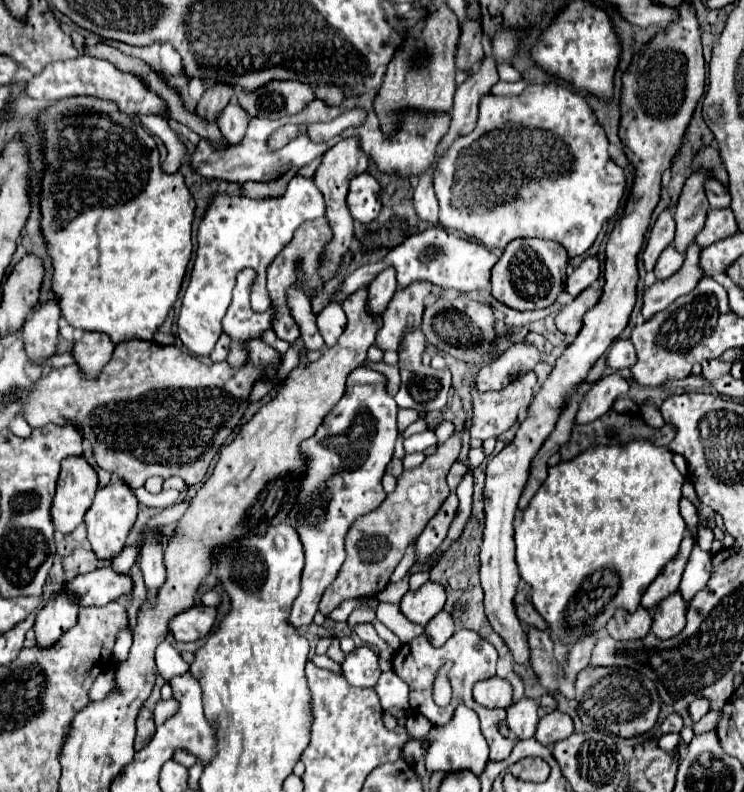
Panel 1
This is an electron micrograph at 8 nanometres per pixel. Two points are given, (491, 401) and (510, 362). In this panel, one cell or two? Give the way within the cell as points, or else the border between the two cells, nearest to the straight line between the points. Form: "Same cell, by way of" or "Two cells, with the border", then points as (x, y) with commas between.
Two cells, with the border (475, 387), (479, 393), (500, 391), (503, 390), (503, 387), (507, 386), (507, 383), (511, 383), (511, 379), (527, 374), (527, 371), (534, 371)

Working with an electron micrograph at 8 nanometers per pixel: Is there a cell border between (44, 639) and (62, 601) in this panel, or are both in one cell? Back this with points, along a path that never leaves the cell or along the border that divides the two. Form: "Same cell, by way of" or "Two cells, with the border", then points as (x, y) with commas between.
Same cell, by way of (56, 622)

